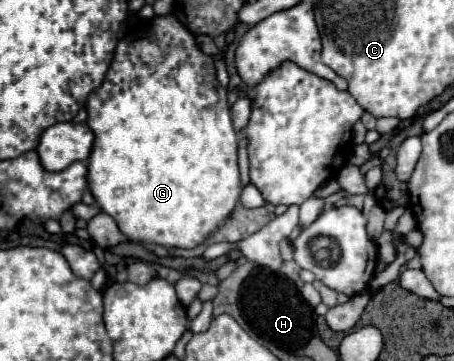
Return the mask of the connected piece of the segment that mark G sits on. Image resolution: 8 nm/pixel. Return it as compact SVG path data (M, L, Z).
M156 16L152 20L152 34L134 42L126 42L120 40L112 58L112 64L104 76L104 82L100 84L100 88L96 88L86 102L86 112L88 112L88 120L86 124L90 126L90 130L94 132L94 146L88 158L88 188L94 196L94 200L98 202L98 206L110 214L120 232L134 240L134 242L152 242L152 244L160 244L160 246L176 246L176 248L194 248L198 244L204 242L204 238L208 234L214 232L214 228L230 216L230 212L234 210L238 198L240 198L240 190L242 190L242 182L240 182L240 172L238 172L238 134L234 132L232 126L232 118L230 118L230 106L226 102L226 92L220 92L220 82L216 78L216 64L214 58L204 54L196 40L194 34L174 18L174 16Z

